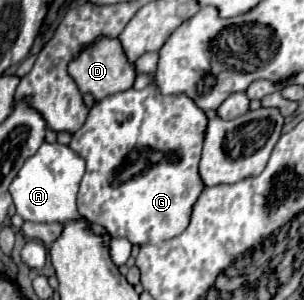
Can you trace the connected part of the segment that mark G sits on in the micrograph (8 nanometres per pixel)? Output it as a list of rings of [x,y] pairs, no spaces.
[[[147,85],[145,89],[141,91],[135,91],[135,89],[127,89],[127,91],[121,91],[121,93],[115,93],[115,95],[109,95],[101,101],[97,101],[89,115],[87,115],[87,121],[83,123],[83,127],[79,131],[73,133],[73,139],[69,143],[69,147],[73,151],[77,151],[81,157],[85,157],[87,161],[87,171],[83,175],[83,181],[81,181],[81,189],[79,189],[79,195],[77,195],[77,209],[79,213],[91,221],[91,223],[97,223],[101,227],[105,227],[113,237],[125,237],[129,239],[133,245],[147,245],[147,243],[157,243],[157,241],[165,241],[165,239],[171,239],[175,235],[179,235],[187,223],[189,223],[189,211],[193,207],[193,203],[197,201],[199,193],[203,191],[203,181],[197,173],[197,165],[199,165],[199,159],[201,159],[201,147],[203,147],[203,131],[205,131],[205,125],[207,125],[207,117],[205,113],[185,95],[163,95],[157,85]]]

